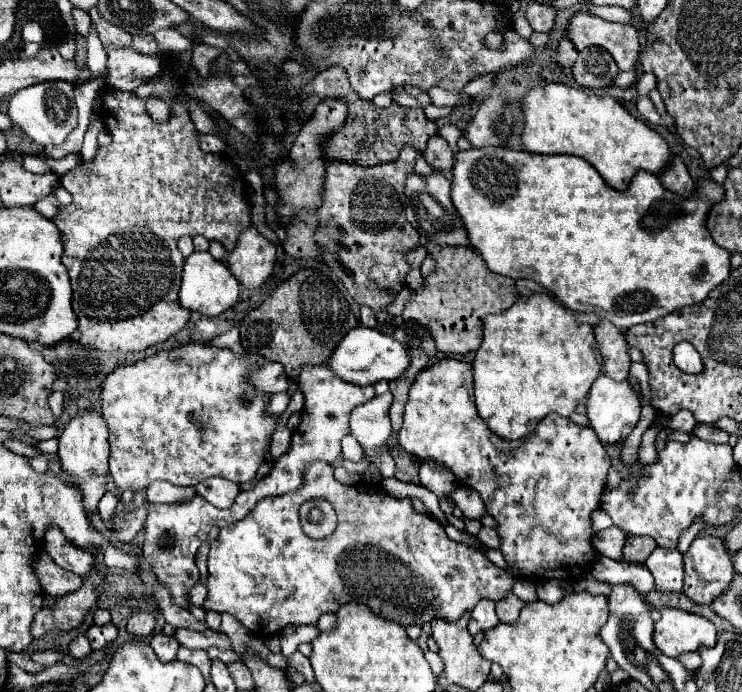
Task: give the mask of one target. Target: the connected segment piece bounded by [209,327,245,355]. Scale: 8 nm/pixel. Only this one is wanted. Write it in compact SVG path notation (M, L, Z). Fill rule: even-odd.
M233 327L231 331L215 337L213 341L209 341L209 345L211 345L211 347L225 347L225 349L237 351L237 353L241 353L241 355L245 353L245 349L243 349L241 343L239 343L239 329L237 329L237 327Z

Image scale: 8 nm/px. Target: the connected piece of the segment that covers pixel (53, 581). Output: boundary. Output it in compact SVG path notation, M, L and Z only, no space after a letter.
M41 549L37 553L37 559L33 559L33 569L37 571L37 579L45 593L65 595L65 593L71 593L77 587L81 587L81 577L55 565L45 549Z

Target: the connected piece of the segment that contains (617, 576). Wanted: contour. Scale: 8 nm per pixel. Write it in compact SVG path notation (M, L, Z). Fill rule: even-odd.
M599 555L599 559L595 559L591 563L589 571L601 583L609 583L609 585L627 583L627 585L635 587L641 595L647 595L655 587L653 585L653 575L647 571L645 565L621 563L621 561L605 559L603 555Z

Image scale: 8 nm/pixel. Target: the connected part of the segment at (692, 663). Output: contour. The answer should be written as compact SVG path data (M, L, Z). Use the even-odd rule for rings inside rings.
M683 653L683 655L679 655L679 661L683 663L683 667L687 669L687 671L697 671L697 667L701 667L701 657L699 657L699 653Z

